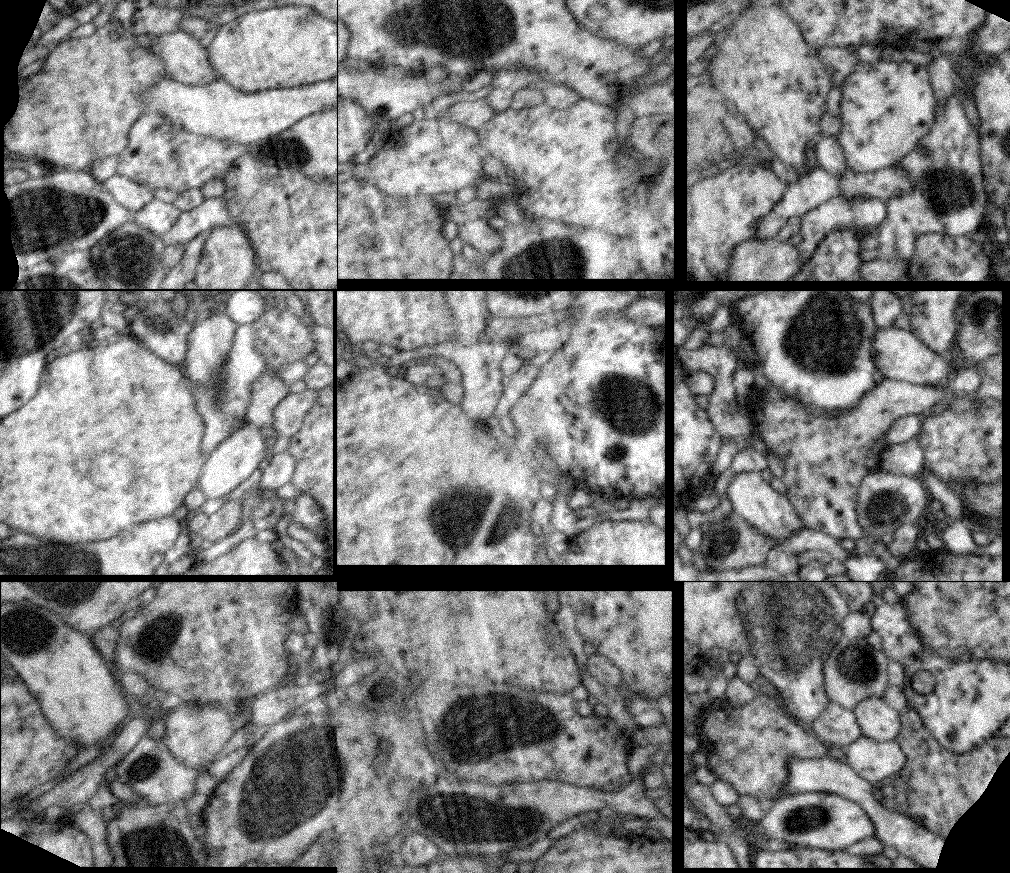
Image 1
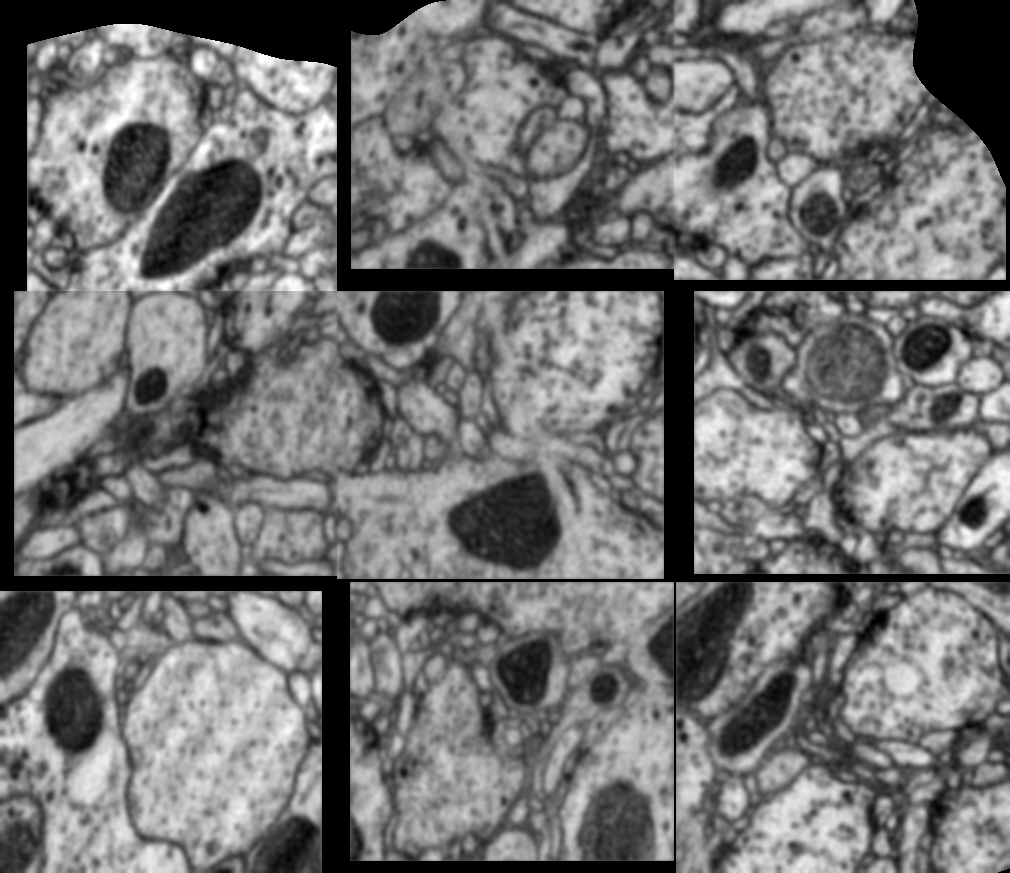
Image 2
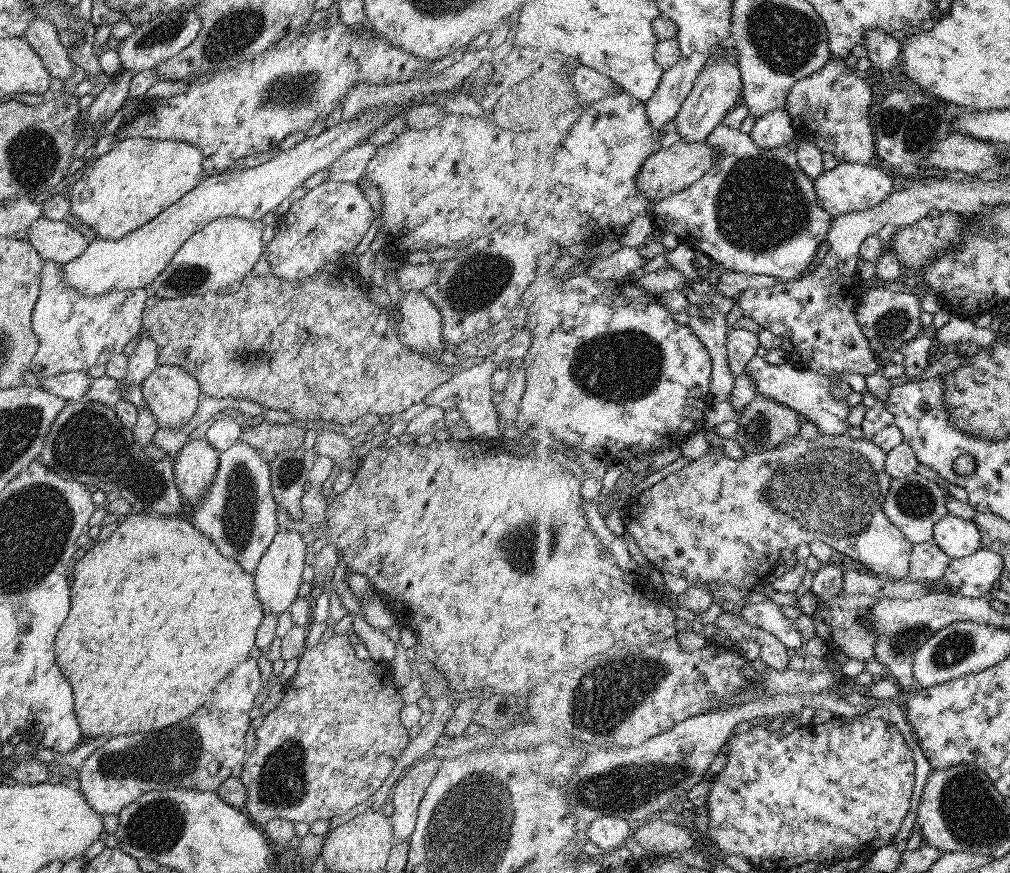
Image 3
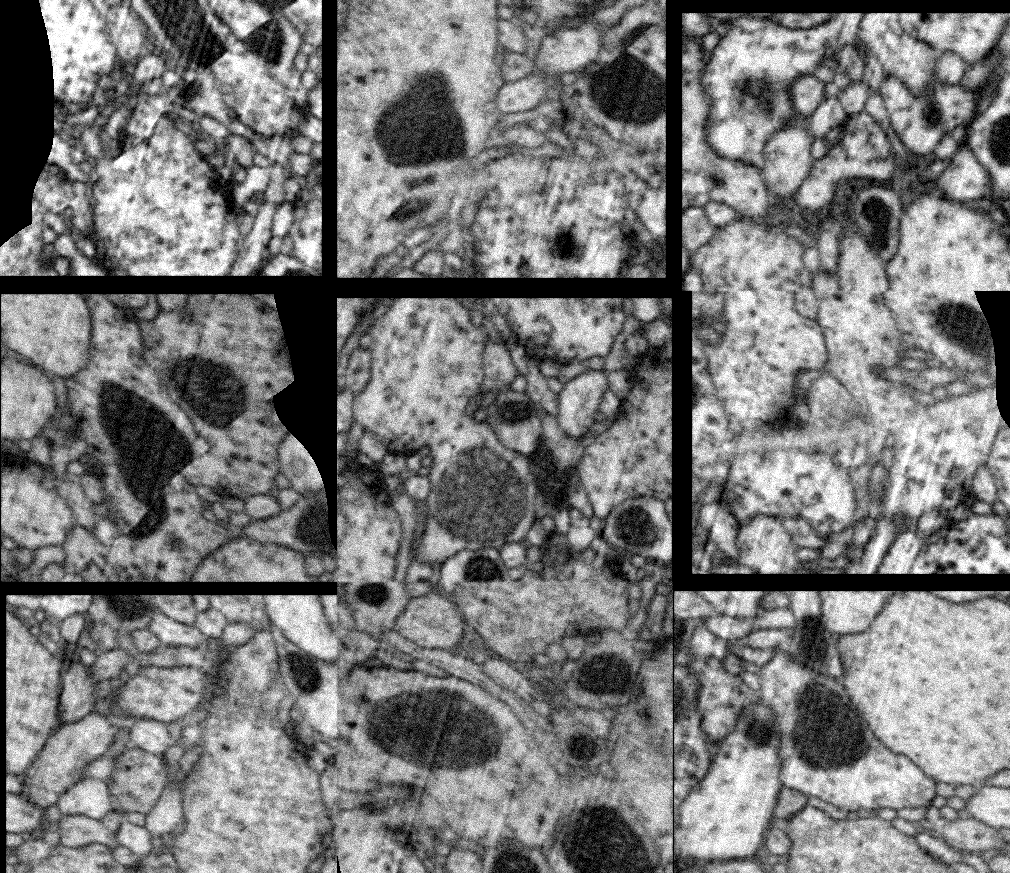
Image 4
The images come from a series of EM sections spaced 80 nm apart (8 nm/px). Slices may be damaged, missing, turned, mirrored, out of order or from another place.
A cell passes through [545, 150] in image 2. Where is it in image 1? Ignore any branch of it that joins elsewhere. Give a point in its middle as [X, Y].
[756, 264]

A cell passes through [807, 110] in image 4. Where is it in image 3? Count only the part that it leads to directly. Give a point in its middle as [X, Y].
[773, 130]

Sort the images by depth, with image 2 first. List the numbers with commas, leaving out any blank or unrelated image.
2, 4, 1, 3

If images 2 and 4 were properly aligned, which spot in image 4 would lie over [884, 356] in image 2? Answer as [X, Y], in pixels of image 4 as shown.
[481, 532]

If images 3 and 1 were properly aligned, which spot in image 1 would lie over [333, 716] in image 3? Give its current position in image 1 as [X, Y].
[230, 607]

